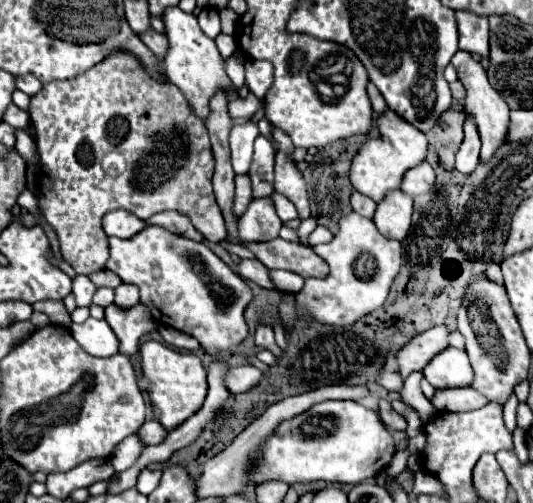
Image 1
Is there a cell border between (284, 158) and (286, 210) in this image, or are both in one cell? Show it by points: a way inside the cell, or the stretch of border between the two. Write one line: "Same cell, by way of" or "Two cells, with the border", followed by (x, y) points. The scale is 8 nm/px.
Two cells, with the border (274, 190), (284, 193), (284, 196), (287, 196), (288, 200), (291, 200), (294, 203), (294, 206), (296, 206), (296, 208), (298, 209), (299, 218)

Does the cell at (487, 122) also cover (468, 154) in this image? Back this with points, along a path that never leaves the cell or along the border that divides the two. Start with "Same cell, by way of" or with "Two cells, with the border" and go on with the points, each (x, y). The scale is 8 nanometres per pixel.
Two cells, with the border (467, 115), (473, 116), (473, 119), (475, 119), (480, 133), (481, 152), (479, 155), (479, 163)

